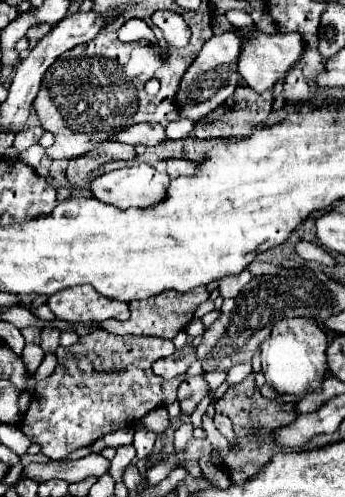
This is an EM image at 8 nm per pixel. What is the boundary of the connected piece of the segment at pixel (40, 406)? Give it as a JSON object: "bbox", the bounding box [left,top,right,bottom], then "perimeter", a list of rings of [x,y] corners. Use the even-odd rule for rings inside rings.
{"bbox":[20,331,185,461],"perimeter":[[[94,331],[90,335],[80,337],[78,343],[70,347],[58,347],[56,357],[58,365],[54,373],[40,381],[36,385],[36,391],[32,395],[30,407],[20,421],[20,429],[28,435],[33,443],[42,447],[42,453],[54,461],[64,459],[68,453],[72,453],[78,447],[88,447],[92,445],[98,437],[134,427],[146,413],[150,413],[156,407],[166,407],[176,401],[176,389],[184,379],[185,374],[174,379],[166,380],[156,377],[152,373],[152,365],[166,355],[174,353],[174,343],[168,339],[160,337],[120,337],[120,335],[110,335],[106,331]]]}

